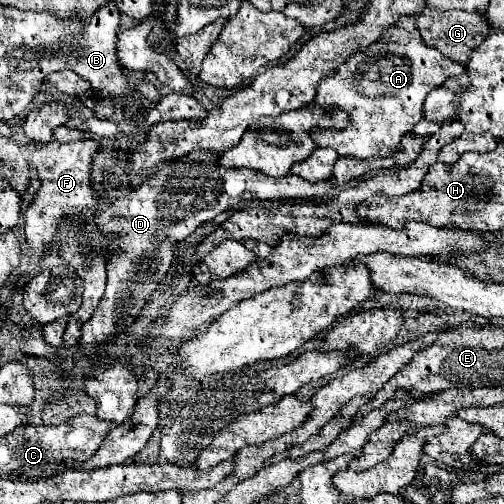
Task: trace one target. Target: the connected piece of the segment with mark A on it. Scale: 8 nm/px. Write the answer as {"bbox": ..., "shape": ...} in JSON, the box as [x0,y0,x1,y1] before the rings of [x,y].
{"bbox":[311,15,465,159],"shape":[[[403,15],[395,25],[385,27],[377,43],[353,53],[337,71],[325,75],[319,81],[315,105],[323,107],[325,111],[333,111],[333,109],[345,111],[349,115],[349,125],[345,129],[317,127],[311,133],[313,141],[317,147],[333,147],[339,155],[349,155],[357,159],[365,159],[373,155],[389,157],[389,153],[399,145],[401,137],[423,119],[421,109],[423,109],[423,101],[427,93],[443,85],[447,77],[455,77],[461,73],[465,73],[465,67],[461,67],[461,63],[451,61],[449,57],[437,53],[437,49],[431,49],[421,41],[421,35],[415,25],[415,15]]]}

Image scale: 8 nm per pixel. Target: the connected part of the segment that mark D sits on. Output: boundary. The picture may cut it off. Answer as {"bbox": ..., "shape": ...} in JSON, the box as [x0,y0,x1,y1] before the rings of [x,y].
{"bbox":[81,151,333,355],"shape":[[[193,151],[185,157],[179,157],[177,161],[171,161],[169,165],[161,165],[161,169],[147,177],[133,193],[119,197],[117,201],[113,201],[109,207],[97,211],[97,225],[101,227],[103,233],[107,235],[119,235],[121,241],[115,243],[115,253],[111,263],[107,265],[107,289],[105,295],[101,297],[99,307],[95,309],[93,317],[83,325],[83,335],[81,335],[81,343],[83,343],[83,351],[85,355],[93,353],[93,345],[111,339],[115,333],[127,333],[127,329],[133,325],[135,317],[139,315],[141,307],[149,301],[151,293],[155,291],[155,287],[163,281],[163,277],[169,273],[175,251],[177,251],[177,241],[185,239],[187,235],[191,235],[201,223],[211,221],[215,215],[219,215],[221,211],[237,205],[241,199],[297,199],[297,201],[315,201],[319,197],[323,197],[325,193],[329,193],[333,189],[331,179],[327,181],[317,181],[317,183],[309,183],[307,179],[287,173],[281,177],[269,177],[261,171],[255,169],[225,169],[221,165],[217,165],[217,157],[213,153],[201,153],[201,151]]]}

